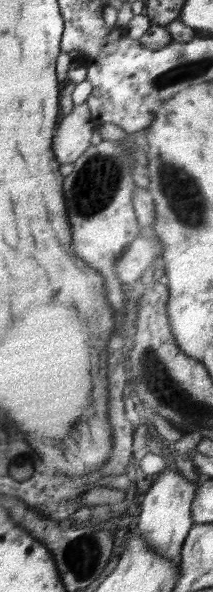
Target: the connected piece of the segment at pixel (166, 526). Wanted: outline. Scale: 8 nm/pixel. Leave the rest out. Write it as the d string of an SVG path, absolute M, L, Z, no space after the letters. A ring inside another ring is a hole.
M165 468L144 493L137 531L146 539L148 546L175 563L181 561L183 542L194 524L191 507L197 488L195 481L189 481L177 469Z

